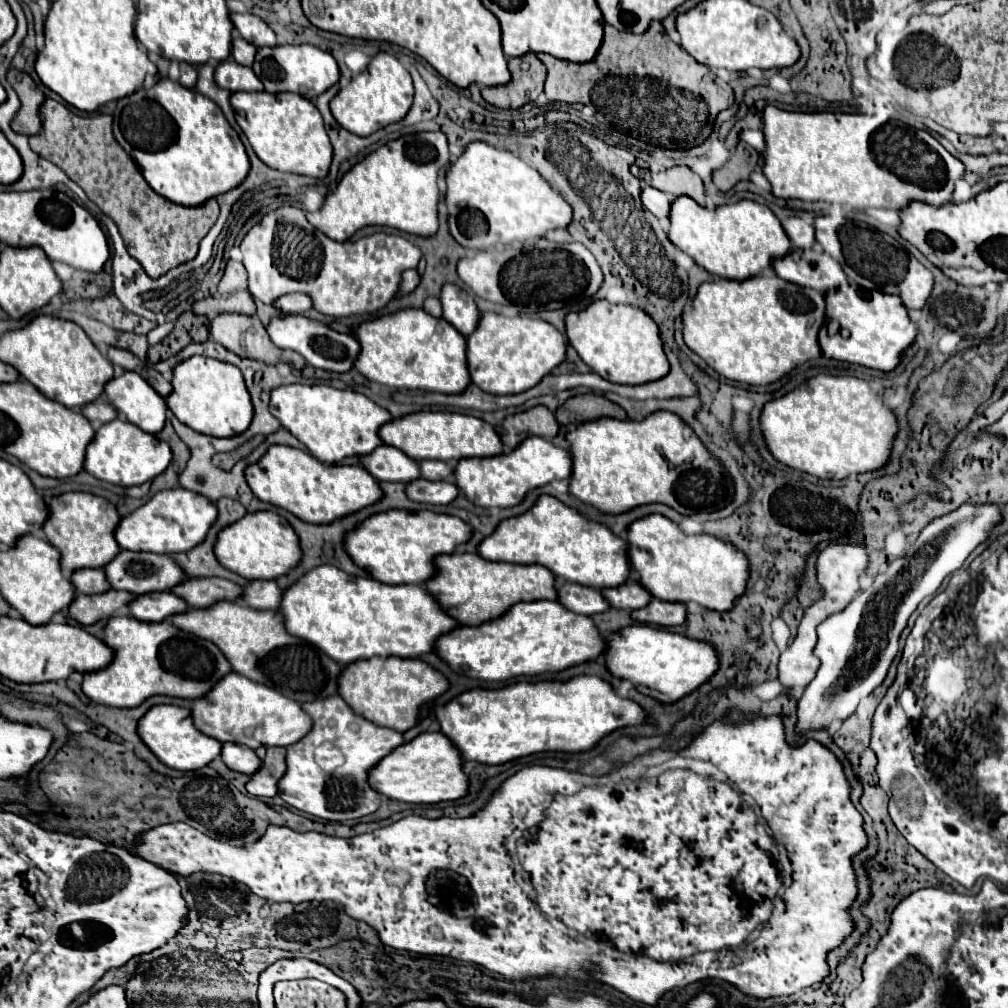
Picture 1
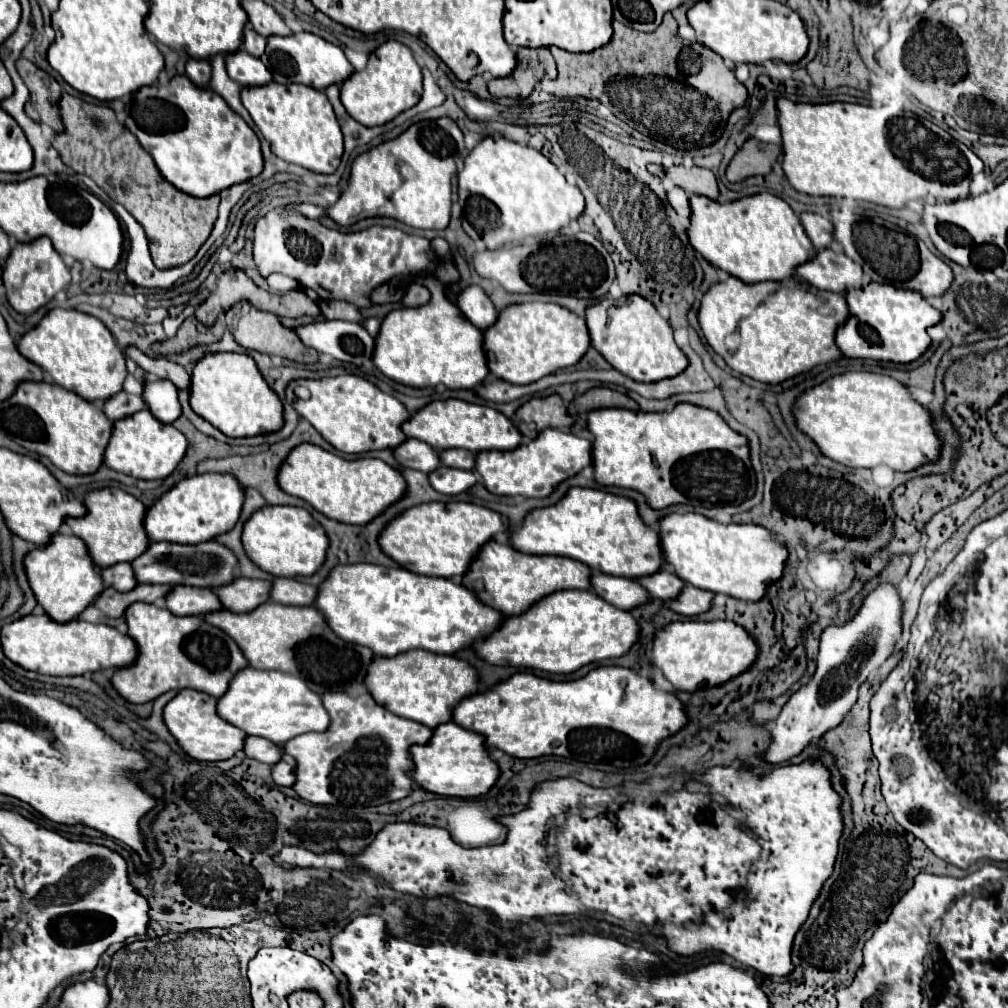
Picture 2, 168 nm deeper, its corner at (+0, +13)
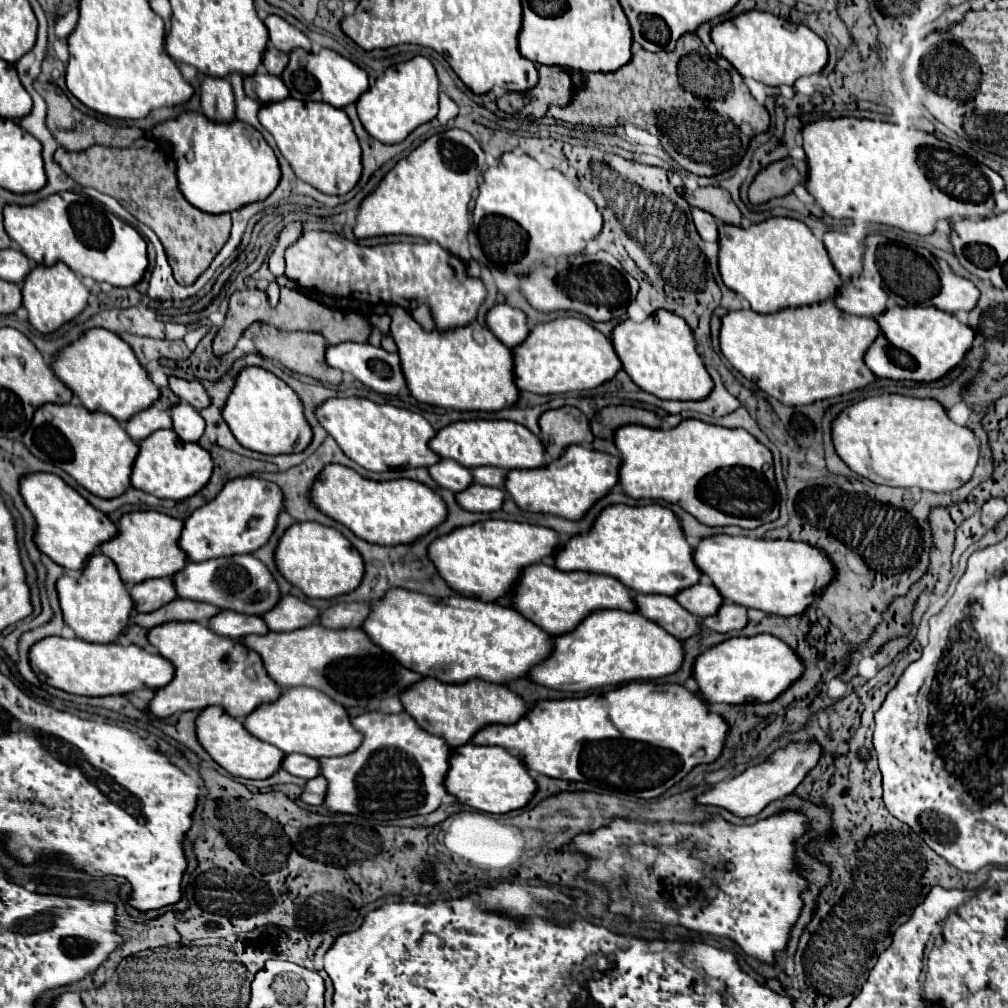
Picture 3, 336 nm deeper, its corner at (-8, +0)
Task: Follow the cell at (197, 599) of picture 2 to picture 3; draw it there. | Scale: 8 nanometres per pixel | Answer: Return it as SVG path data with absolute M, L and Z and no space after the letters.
M221 611L209 621L211 629L217 635L229 639L243 639L247 635L267 635L269 627L261 617L255 615L237 615L235 611Z

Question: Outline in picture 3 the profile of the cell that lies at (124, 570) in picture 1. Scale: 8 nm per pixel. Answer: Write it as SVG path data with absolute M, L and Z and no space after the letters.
M233 555L221 559L209 559L205 563L187 563L183 571L173 575L179 597L205 601L219 609L229 609L245 615L265 615L271 611L279 599L281 591L271 571L253 555Z

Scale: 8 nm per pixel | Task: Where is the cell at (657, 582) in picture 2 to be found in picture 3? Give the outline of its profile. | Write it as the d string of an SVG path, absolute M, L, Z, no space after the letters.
M705 577L697 585L677 593L675 599L679 601L681 607L685 607L689 613L693 613L701 619L715 615L719 611L719 607L723 605L721 595L717 595L717 589Z

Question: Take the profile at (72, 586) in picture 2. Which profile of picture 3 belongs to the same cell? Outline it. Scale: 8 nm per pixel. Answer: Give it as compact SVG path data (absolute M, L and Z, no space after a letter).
M95 553L79 579L63 575L57 581L59 603L63 609L65 623L75 631L75 635L89 643L115 643L119 635L127 629L133 611L133 599L127 585L119 577L115 563L103 553Z

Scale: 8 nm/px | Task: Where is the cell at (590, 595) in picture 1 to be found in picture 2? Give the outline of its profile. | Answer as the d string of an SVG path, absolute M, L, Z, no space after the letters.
M599 572L599 574L591 574L589 582L591 582L591 590L597 596L601 596L603 600L607 600L613 606L619 606L621 610L631 610L631 608L647 602L647 598L649 598L647 590L643 590L631 578L619 578L619 576Z

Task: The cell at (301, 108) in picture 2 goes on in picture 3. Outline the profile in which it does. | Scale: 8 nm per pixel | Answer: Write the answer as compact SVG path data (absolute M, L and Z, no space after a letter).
M293 97L263 105L261 125L275 137L279 151L293 167L295 175L327 195L345 195L361 179L361 147L345 111L329 103L297 101Z

